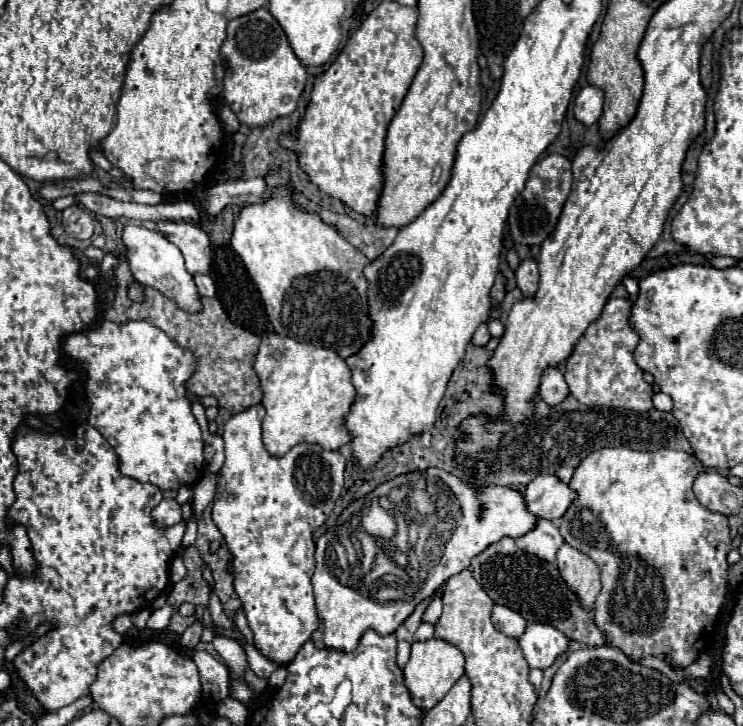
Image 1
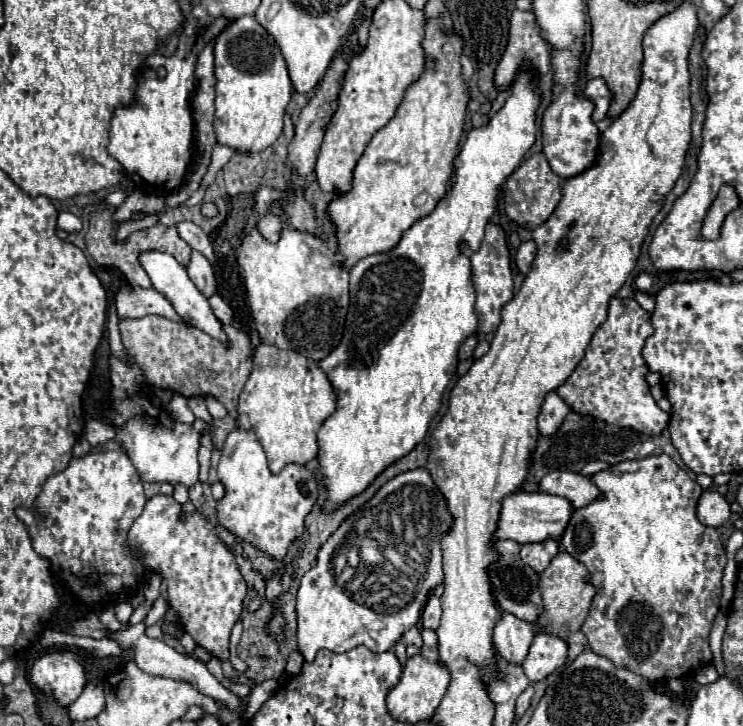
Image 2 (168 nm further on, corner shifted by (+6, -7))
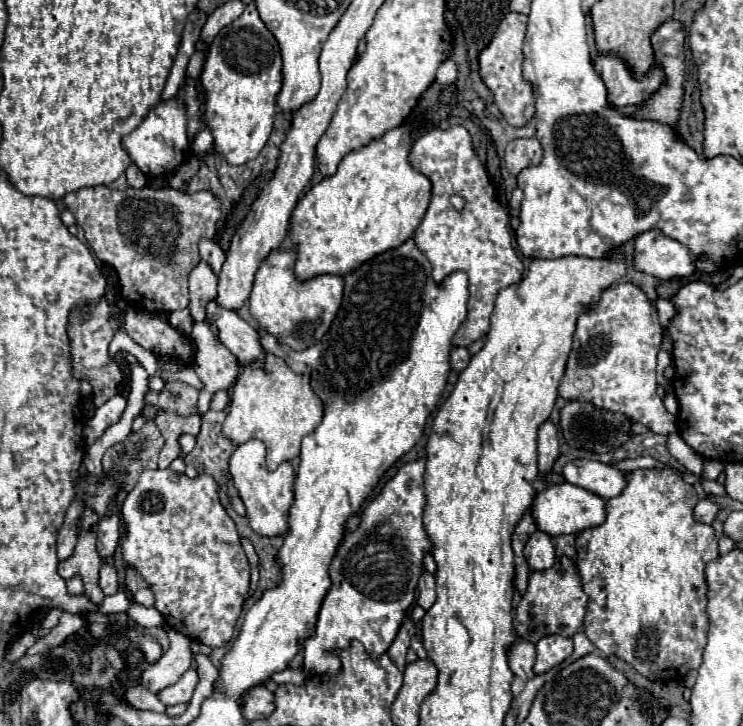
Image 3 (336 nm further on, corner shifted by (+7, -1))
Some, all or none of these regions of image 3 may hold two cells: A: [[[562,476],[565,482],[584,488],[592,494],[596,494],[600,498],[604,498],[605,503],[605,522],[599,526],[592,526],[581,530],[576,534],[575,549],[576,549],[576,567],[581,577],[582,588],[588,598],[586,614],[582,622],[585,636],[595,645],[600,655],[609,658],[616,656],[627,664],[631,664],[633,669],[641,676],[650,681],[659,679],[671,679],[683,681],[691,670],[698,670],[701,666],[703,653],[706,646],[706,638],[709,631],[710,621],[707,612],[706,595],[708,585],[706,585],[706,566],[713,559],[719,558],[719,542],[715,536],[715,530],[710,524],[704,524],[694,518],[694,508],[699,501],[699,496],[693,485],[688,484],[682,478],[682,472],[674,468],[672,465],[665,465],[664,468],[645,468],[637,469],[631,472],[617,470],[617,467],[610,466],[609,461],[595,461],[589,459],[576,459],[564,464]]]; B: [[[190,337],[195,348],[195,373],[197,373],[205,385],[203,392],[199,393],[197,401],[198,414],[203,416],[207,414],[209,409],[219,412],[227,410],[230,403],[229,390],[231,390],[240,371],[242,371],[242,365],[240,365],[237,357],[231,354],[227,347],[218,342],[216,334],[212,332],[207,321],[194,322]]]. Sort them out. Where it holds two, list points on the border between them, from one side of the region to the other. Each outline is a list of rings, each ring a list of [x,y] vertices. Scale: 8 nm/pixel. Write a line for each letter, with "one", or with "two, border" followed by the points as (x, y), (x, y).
A: two, border (627, 472), (623, 489), (616, 496), (610, 497), (606, 501)
B: two, border (228, 391), (223, 389), (217, 391), (211, 398), (208, 405), (209, 408)

